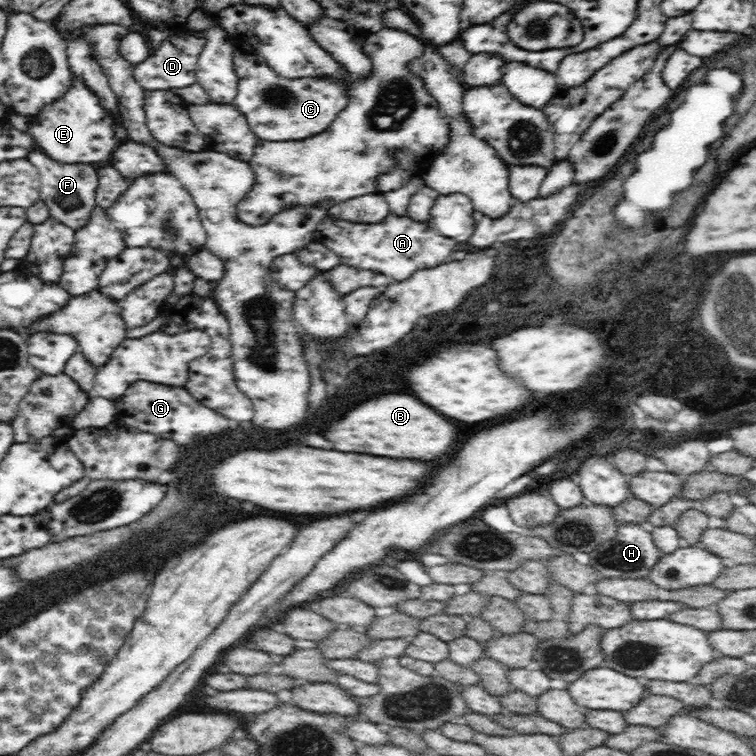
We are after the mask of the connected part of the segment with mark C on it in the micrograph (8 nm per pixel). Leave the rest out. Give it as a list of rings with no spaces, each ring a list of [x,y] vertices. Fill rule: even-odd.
[[[237,43],[237,45],[236,45],[236,46],[235,46],[235,48],[234,48],[234,50],[233,50],[233,53],[232,53],[232,57],[233,57],[233,58],[234,58],[234,65],[235,65],[235,66],[234,66],[234,69],[236,69],[236,73],[238,73],[238,92],[237,92],[237,94],[236,94],[236,98],[234,98],[234,100],[232,100],[232,102],[231,102],[231,104],[232,104],[232,105],[233,105],[233,106],[234,106],[234,107],[237,107],[237,109],[238,109],[238,110],[240,110],[240,112],[244,112],[244,114],[246,114],[246,116],[248,116],[248,124],[250,124],[250,128],[258,128],[258,130],[254,130],[254,132],[256,132],[256,136],[258,136],[258,138],[262,138],[262,140],[266,140],[266,141],[270,141],[270,140],[272,140],[272,142],[280,142],[280,140],[294,140],[294,141],[298,141],[298,140],[306,140],[306,138],[310,138],[310,137],[312,137],[312,136],[314,136],[314,135],[316,135],[316,134],[320,134],[320,132],[322,132],[322,131],[323,131],[323,130],[326,130],[326,129],[328,129],[328,128],[329,128],[329,126],[330,126],[330,124],[332,124],[332,122],[334,122],[334,118],[336,118],[336,116],[338,116],[338,112],[342,112],[342,110],[344,110],[344,108],[346,108],[346,105],[347,105],[347,102],[348,102],[348,96],[346,96],[346,92],[347,92],[347,88],[348,88],[348,84],[347,84],[347,82],[345,82],[345,78],[346,78],[346,77],[347,77],[347,76],[348,76],[348,75],[350,75],[350,77],[352,77],[352,76],[353,76],[353,74],[352,74],[352,73],[350,73],[350,72],[348,72],[348,74],[346,74],[346,76],[344,76],[344,78],[326,78],[326,77],[325,77],[325,76],[320,76],[320,78],[318,78],[318,77],[316,77],[316,78],[308,78],[308,76],[304,76],[304,78],[284,78],[284,77],[283,77],[283,76],[280,76],[280,75],[278,75],[278,73],[277,73],[277,72],[276,72],[276,71],[274,71],[274,70],[272,70],[272,69],[271,69],[271,68],[270,68],[270,67],[269,67],[269,66],[268,66],[268,65],[267,65],[267,64],[266,64],[266,62],[265,62],[265,60],[264,60],[264,58],[262,58],[262,56],[261,56],[261,55],[260,55],[260,54],[259,54],[259,53],[258,53],[258,52],[252,52],[252,51],[251,51],[251,50],[250,50],[250,49],[249,49],[249,48],[248,48],[248,47],[245,47],[245,46],[243,46],[243,45],[242,45],[242,44],[240,44],[240,43]]]

